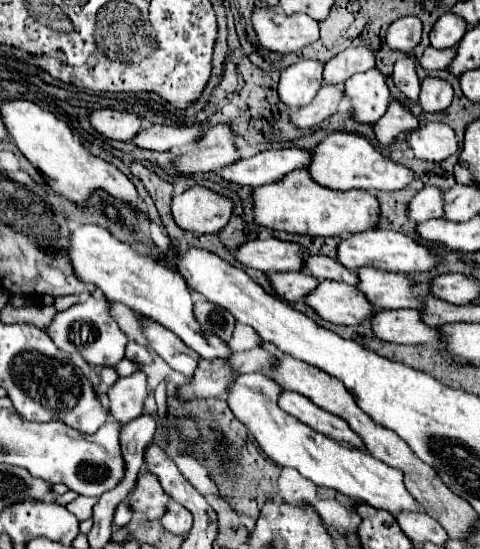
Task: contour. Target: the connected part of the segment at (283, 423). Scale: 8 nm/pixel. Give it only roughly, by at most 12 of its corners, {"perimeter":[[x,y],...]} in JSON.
{"perimeter":[[263,373],[227,399],[273,463],[397,515],[419,511],[399,469],[337,445],[277,405]]}

